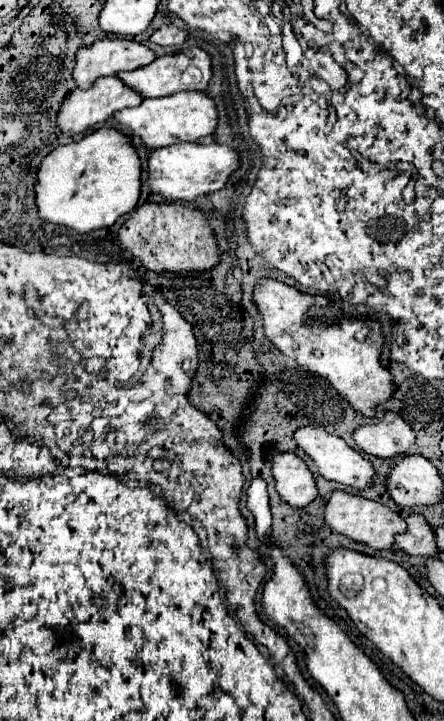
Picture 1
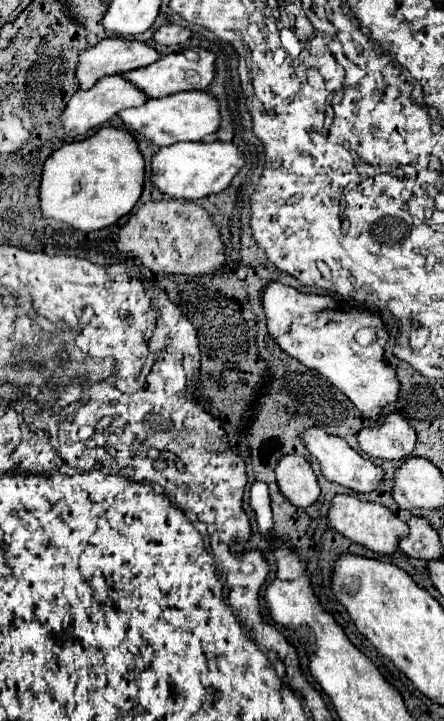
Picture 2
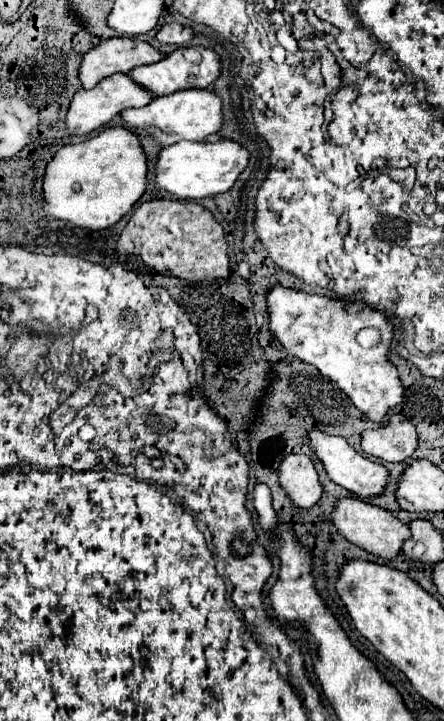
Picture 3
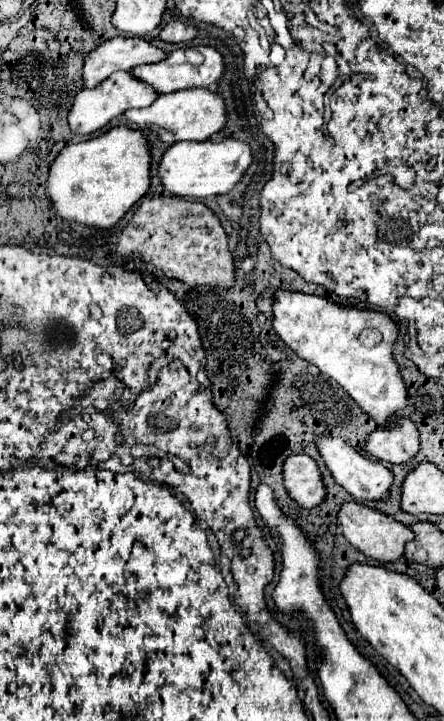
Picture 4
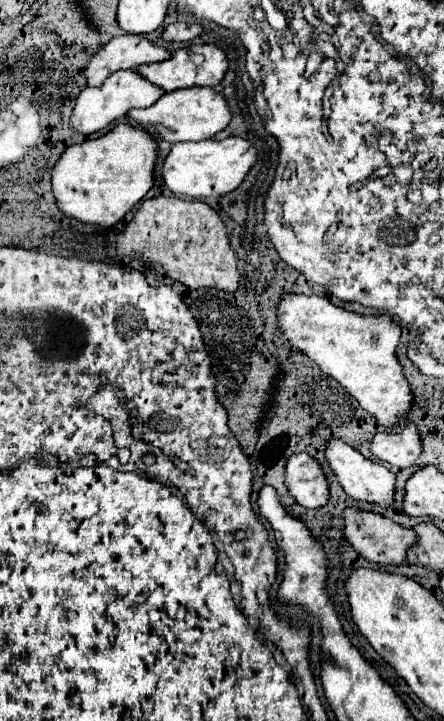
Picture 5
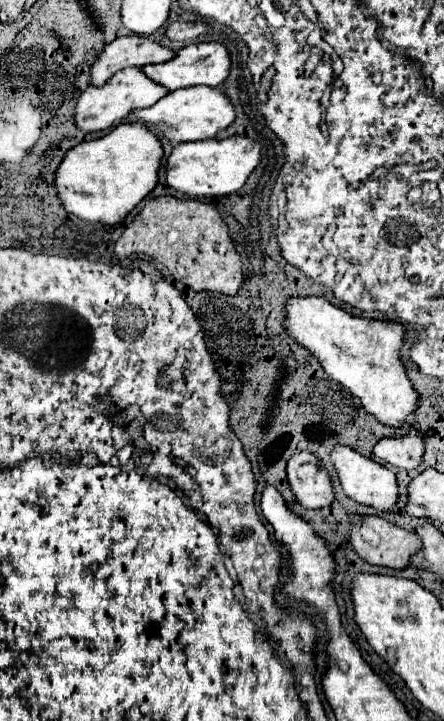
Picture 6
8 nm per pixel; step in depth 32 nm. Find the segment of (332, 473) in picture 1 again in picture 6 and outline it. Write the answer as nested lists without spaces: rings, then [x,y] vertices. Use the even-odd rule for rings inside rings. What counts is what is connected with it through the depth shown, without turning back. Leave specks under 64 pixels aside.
[[[336,444],[334,450],[330,452],[330,458],[332,458],[332,464],[334,464],[338,476],[340,476],[340,484],[344,488],[344,492],[352,500],[356,500],[360,504],[380,508],[380,510],[394,510],[396,498],[398,498],[398,486],[396,486],[394,472],[390,472],[386,466],[358,454],[356,450],[352,450],[344,444]]]

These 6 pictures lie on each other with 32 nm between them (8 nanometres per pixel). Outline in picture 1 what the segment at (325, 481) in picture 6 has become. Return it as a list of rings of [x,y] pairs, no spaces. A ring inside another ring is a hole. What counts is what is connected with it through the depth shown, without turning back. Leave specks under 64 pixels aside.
[[[280,452],[272,458],[272,476],[276,480],[276,492],[290,506],[306,506],[318,494],[312,472],[292,452]]]

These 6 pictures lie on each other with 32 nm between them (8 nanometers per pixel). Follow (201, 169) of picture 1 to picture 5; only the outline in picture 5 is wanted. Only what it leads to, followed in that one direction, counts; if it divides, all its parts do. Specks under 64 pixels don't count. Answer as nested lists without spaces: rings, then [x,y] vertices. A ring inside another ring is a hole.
[[[242,138],[204,140],[204,142],[176,142],[162,164],[162,180],[166,188],[182,198],[210,198],[224,196],[238,188],[256,162],[256,148]]]

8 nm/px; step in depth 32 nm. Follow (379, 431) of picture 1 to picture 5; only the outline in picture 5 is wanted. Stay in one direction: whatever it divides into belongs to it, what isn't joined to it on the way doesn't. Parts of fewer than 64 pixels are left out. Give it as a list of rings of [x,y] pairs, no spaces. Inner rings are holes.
[[[406,420],[406,424],[396,432],[374,434],[374,438],[370,442],[370,452],[376,458],[380,458],[392,466],[400,466],[400,468],[414,464],[420,450],[422,450],[420,436],[418,436],[416,426],[410,420]]]

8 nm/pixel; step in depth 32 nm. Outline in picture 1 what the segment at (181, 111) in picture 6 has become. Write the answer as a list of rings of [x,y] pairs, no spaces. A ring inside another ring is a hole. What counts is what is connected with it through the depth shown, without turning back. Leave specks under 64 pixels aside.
[[[180,92],[164,98],[144,98],[140,106],[124,108],[116,112],[114,118],[134,132],[134,136],[138,136],[150,150],[178,142],[196,142],[198,138],[212,134],[218,122],[216,106],[204,92]]]

